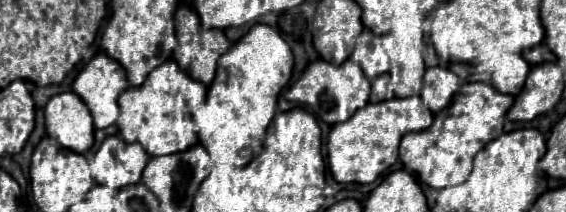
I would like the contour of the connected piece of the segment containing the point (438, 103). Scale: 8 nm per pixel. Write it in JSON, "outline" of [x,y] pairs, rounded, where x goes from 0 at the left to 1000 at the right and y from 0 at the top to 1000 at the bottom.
{"outline":[[[758,316],[747,363],[744,476],[761,533],[772,533],[797,486],[811,410],[814,410],[811,354],[804,354],[786,316]]]}

